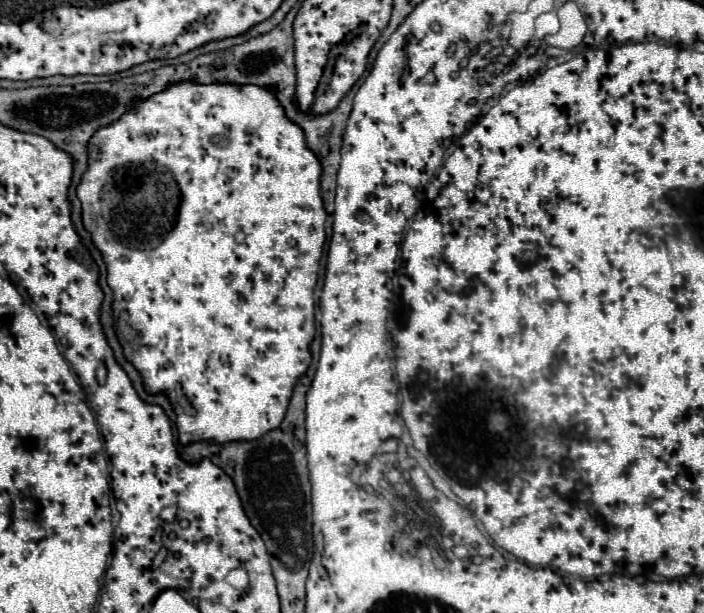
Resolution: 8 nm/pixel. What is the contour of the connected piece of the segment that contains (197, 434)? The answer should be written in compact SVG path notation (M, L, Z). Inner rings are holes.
M183 80L183 82L173 82L169 84L165 90L157 92L157 94L151 94L149 98L133 98L129 102L129 108L125 110L125 114L111 122L109 126L101 126L99 130L95 130L95 134L91 136L89 140L89 160L87 160L87 172L84 173L81 183L79 184L79 200L81 200L81 206L83 206L83 224L85 224L85 230L91 232L91 242L93 246L101 252L103 256L103 262L107 266L107 284L111 286L113 290L113 316L119 318L123 316L125 322L129 322L135 332L137 332L137 348L135 352L131 352L129 348L125 348L125 358L131 360L131 364L135 366L135 370L141 374L143 378L143 386L145 386L145 392L147 394L165 394L173 412L177 414L177 430L179 430L179 444L181 446L187 446L191 442L209 442L209 444L227 444L227 442L251 442L251 440L257 440L261 438L263 434L275 430L281 426L283 418L285 418L285 412L287 412L287 406L289 406L289 400L291 400L291 394L293 394L293 386L295 382L307 372L307 368L311 366L311 350L309 350L309 344L313 342L315 338L315 300L313 300L313 288L317 284L317 268L319 268L319 260L321 260L321 252L323 252L323 242L325 242L325 208L323 208L323 200L321 200L321 194L319 194L319 182L321 182L321 162L319 158L315 156L313 150L307 148L307 142L305 142L305 134L303 130L291 122L287 116L285 116L285 108L281 106L281 102L277 100L277 94L275 90L271 88L265 88L265 86L255 86L255 84L233 84L233 82L213 82L213 84L199 84L197 80ZM95 206L99 208L101 212L101 218L95 214ZM237 232L243 232L245 234L245 240L243 242L237 242Z

